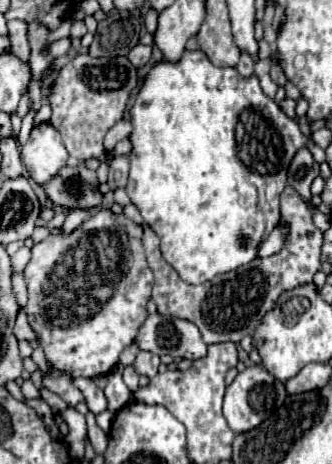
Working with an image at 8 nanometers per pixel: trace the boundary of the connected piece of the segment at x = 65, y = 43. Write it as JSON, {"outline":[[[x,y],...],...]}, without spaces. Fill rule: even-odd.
{"outline":[[[59,39],[53,43],[47,43],[47,53],[53,57],[61,57],[69,51],[69,39]]]}

